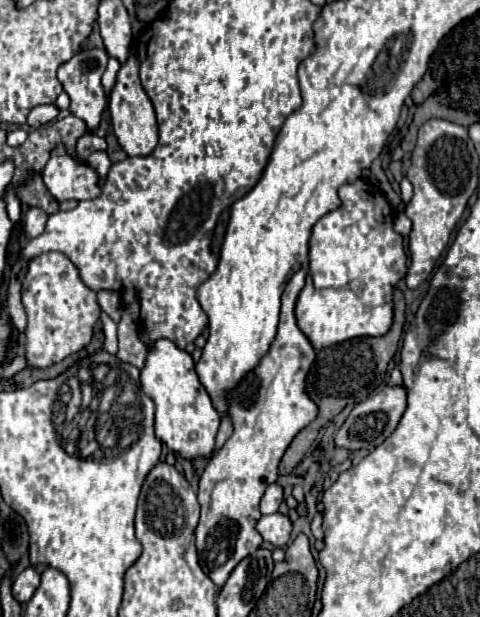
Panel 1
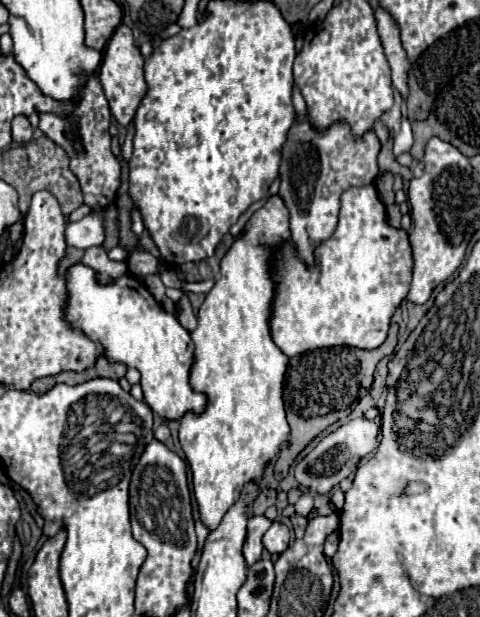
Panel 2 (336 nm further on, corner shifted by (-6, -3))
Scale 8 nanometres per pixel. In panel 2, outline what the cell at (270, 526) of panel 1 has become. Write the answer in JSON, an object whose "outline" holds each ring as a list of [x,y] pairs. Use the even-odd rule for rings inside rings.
{"outline":[[[274,521],[272,523],[272,527],[264,533],[264,537],[262,537],[262,545],[270,551],[270,553],[282,553],[282,551],[286,551],[286,547],[288,547],[288,541],[290,541],[290,531],[288,531],[288,527],[284,525],[284,523],[278,523],[278,521]]]}

